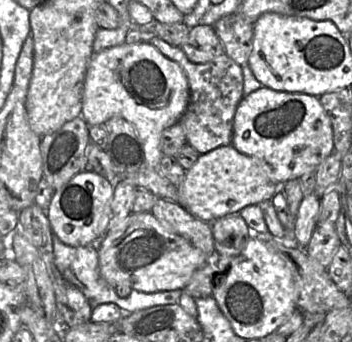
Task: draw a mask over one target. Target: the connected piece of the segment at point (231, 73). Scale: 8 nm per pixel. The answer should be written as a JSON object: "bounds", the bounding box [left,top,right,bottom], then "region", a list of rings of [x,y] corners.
{"bounds":[149,37,243,155],"region":[[[158,37],[149,43],[156,47],[165,57],[177,63],[183,70],[189,85],[189,102],[180,118],[187,143],[200,155],[220,146],[232,144],[234,116],[238,104],[243,99],[242,66],[232,60],[226,53],[216,60],[204,63],[192,63],[179,47],[174,47]]]}

